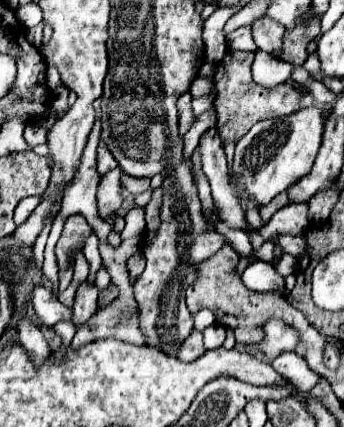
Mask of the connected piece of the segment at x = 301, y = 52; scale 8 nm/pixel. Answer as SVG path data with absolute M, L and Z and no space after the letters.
M308 20L306 26L296 26L292 30L286 28L286 32L282 36L282 50L276 56L282 58L284 62L294 64L294 66L304 64L304 60L308 58L306 46L312 38L316 38L318 32L320 32L320 22L318 20Z

